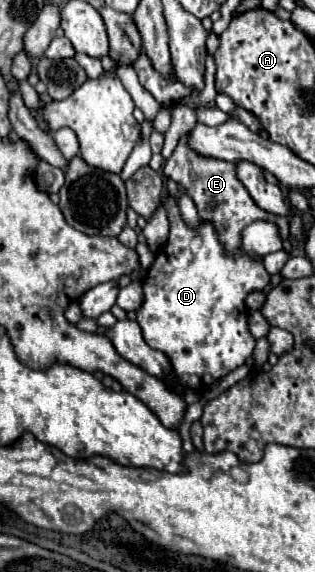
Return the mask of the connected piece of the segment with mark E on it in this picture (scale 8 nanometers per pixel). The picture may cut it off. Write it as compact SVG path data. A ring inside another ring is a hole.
M187 134L181 136L177 148L173 150L173 156L165 162L163 172L173 182L183 184L187 194L193 198L193 202L195 202L195 206L199 210L199 216L205 216L205 220L213 220L213 224L217 224L217 232L221 232L221 240L225 240L225 244L229 244L229 248L233 248L233 252L237 250L237 244L241 240L241 230L245 226L249 226L251 222L255 222L255 220L273 222L279 228L281 240L289 240L289 224L287 224L287 220L257 208L257 204L253 202L249 192L245 190L245 186L237 178L237 168L231 162L199 156L197 152L193 152L187 146L187 142L189 142L189 136Z

